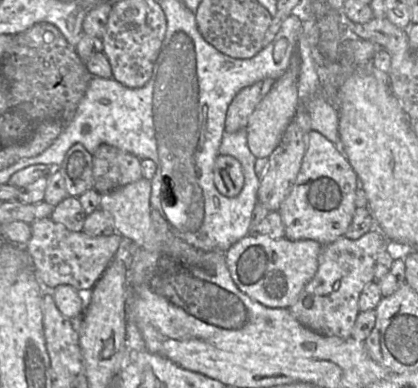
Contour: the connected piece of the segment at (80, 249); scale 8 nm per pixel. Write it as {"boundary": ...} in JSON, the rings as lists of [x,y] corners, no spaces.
{"boundary":[[[51,217],[37,219],[31,224],[31,238],[25,249],[29,253],[32,266],[44,290],[52,290],[59,285],[69,285],[81,293],[90,293],[115,258],[123,237],[119,233],[110,236],[89,236],[83,231],[73,232],[63,224],[55,223]]]}

